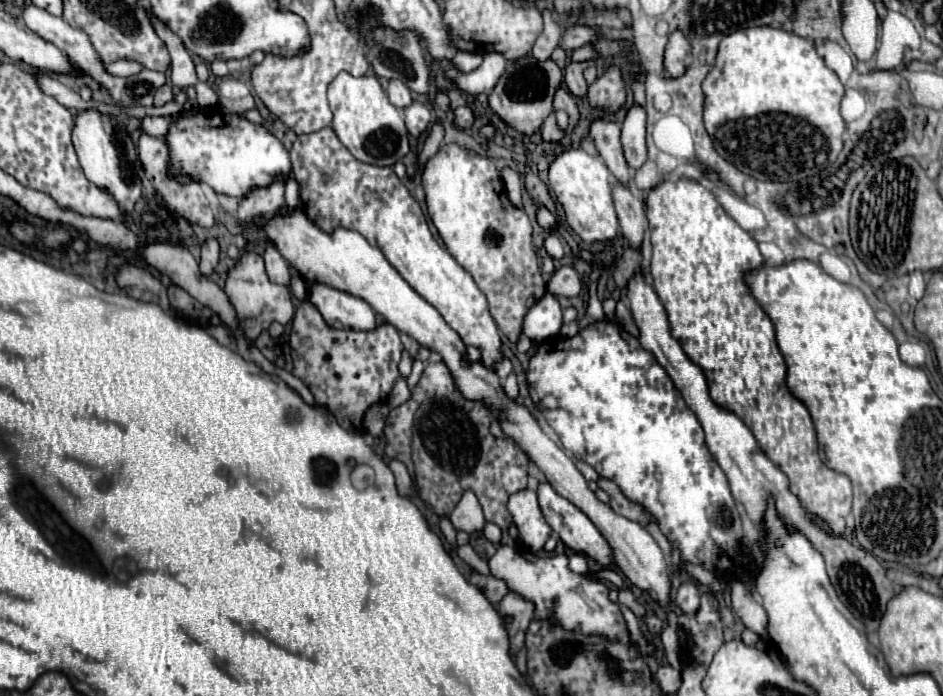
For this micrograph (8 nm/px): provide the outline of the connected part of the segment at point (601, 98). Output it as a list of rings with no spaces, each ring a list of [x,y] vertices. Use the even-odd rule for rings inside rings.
[[[616,64],[606,66],[596,82],[590,86],[588,102],[592,108],[604,114],[616,114],[626,104],[624,70]]]

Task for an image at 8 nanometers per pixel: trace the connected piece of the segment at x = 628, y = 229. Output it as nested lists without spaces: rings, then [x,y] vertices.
[[[612,180],[612,196],[616,214],[620,220],[620,228],[628,246],[632,250],[642,250],[642,242],[646,238],[646,216],[644,216],[644,202],[640,196],[630,190],[628,186]]]

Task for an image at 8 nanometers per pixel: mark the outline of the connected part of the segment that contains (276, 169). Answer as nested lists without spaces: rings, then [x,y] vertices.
[[[200,112],[198,116],[186,118],[170,128],[168,148],[172,154],[172,172],[190,174],[196,180],[208,182],[216,194],[244,196],[252,186],[268,186],[276,174],[290,176],[290,156],[282,142],[262,126],[256,128],[244,118],[230,116],[230,126],[224,122],[216,124],[214,114]]]

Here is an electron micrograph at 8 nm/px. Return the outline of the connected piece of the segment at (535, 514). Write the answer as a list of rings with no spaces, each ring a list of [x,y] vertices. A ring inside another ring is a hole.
[[[524,488],[516,494],[510,496],[508,500],[508,510],[512,514],[512,520],[520,532],[522,542],[526,548],[536,554],[542,550],[546,540],[552,534],[550,524],[546,522],[540,506],[538,506],[538,494],[536,490]]]

